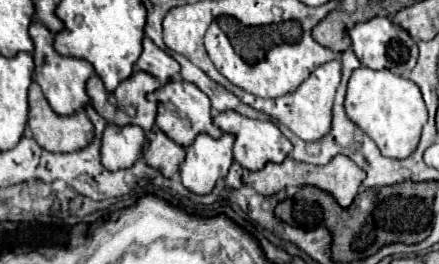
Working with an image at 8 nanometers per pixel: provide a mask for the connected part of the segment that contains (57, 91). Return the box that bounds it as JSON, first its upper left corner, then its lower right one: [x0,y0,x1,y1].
[30,22,94,114]

